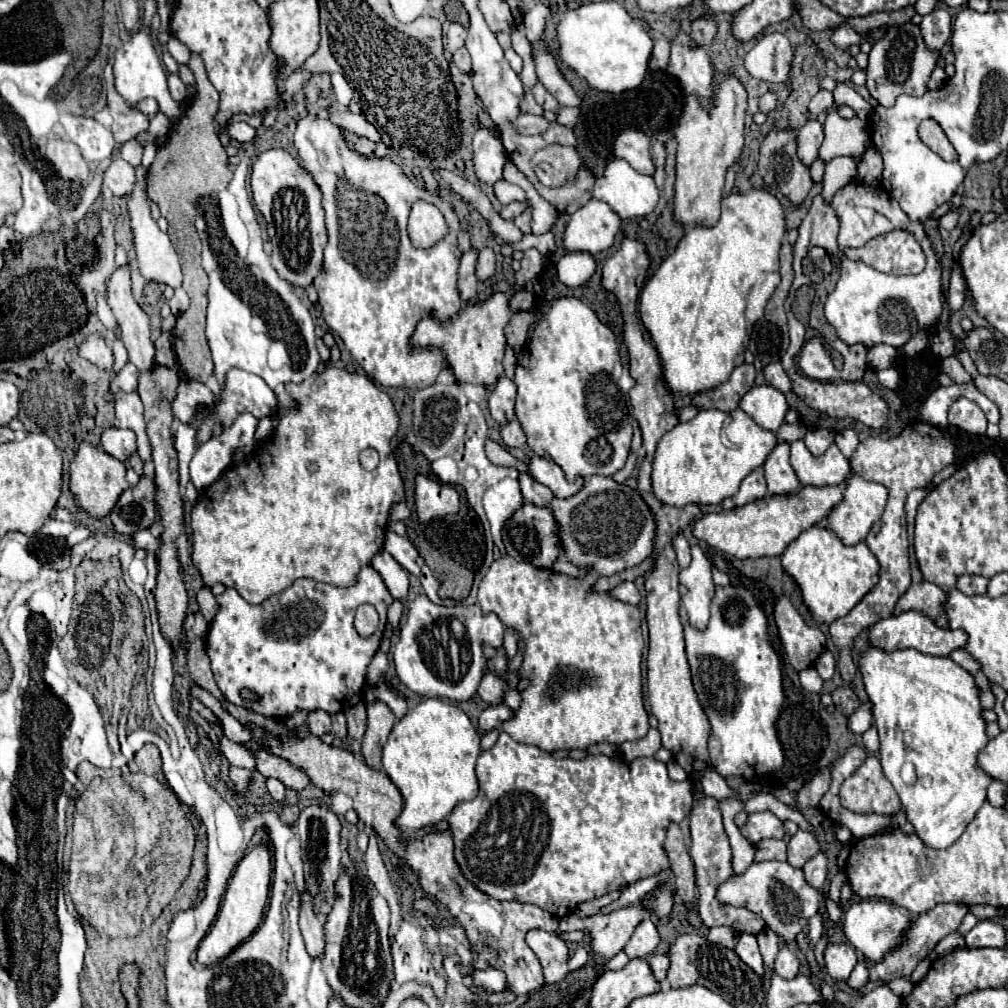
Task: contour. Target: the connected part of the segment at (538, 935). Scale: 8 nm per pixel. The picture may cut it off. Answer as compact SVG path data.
M539 929L529 931L527 945L537 955L537 959L543 963L543 967L547 967L551 961L565 963L569 959L569 951L567 951L565 941L559 939L555 933L547 933L547 931L539 931Z

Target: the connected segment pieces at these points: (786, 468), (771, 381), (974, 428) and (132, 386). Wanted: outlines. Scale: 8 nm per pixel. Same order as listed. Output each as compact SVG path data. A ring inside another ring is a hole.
M779 443L765 461L765 477L769 495L793 495L803 485L797 481L797 475L789 463L789 445Z
M769 363L769 365L763 369L763 375L765 375L767 385L775 387L777 391L781 391L781 393L789 393L789 391L791 391L791 381L789 381L789 377L785 375L781 363Z
M957 399L951 405L949 423L973 435L983 435L987 429L987 419L981 407L977 403L971 403L969 399Z
M127 363L113 379L111 383L111 393L115 391L135 391L137 389L137 381L139 381L139 371L133 363Z

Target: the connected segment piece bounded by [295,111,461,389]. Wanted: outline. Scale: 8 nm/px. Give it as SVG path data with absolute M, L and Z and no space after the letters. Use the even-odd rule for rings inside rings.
M309 111L297 121L295 149L299 153L301 167L313 177L313 181L323 193L329 243L323 259L323 271L313 285L319 293L321 315L327 327L341 337L353 361L361 365L363 371L383 387L423 389L433 385L443 367L443 353L437 347L411 347L411 337L417 323L425 315L431 315L439 323L445 323L447 319L455 317L461 311L459 291L457 291L457 269L461 261L461 251L457 247L457 233L459 233L457 213L439 195L433 195L417 187L413 181L409 181L403 175L401 167L391 163L389 159L363 157L357 151L349 149L341 129L331 121L319 119L317 113L313 111ZM415 201L433 203L443 213L449 225L447 235L429 249L413 247L407 233L407 219L411 205Z

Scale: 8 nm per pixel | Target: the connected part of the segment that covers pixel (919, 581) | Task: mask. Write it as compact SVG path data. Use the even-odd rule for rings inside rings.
M911 551L911 575L913 575L913 583L907 589L907 593L897 601L895 613L899 615L903 611L919 611L923 615L927 615L929 619L933 619L933 623L937 627L947 627L947 615L943 615L943 599L945 599L945 591L941 587L937 587L935 583L929 583L923 579L917 563L915 563L915 555Z

